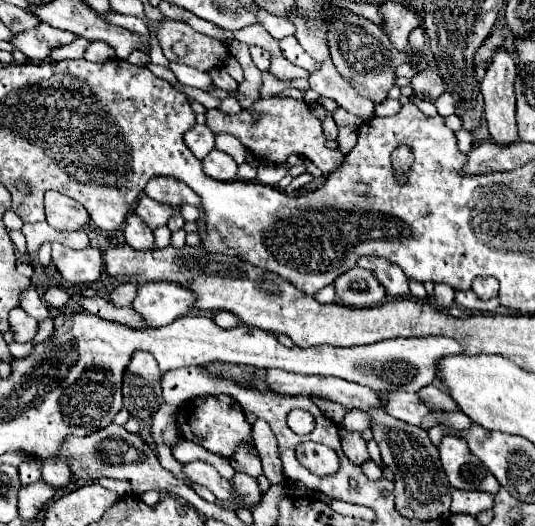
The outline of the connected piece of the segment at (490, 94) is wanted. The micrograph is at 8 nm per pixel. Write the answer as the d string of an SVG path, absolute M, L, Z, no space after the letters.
M499 48L499 50L495 50L493 60L487 66L485 78L481 80L481 92L485 98L485 120L489 126L489 134L493 136L493 140L497 144L503 144L503 146L509 146L519 140L517 122L515 122L515 94L513 94L515 76L517 76L515 60L511 58L511 54L507 50Z

